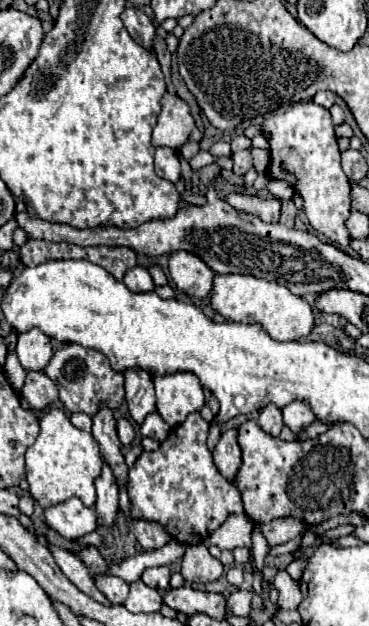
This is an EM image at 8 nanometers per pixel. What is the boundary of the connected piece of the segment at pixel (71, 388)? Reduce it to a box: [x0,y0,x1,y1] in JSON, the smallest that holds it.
[44,344,124,416]

